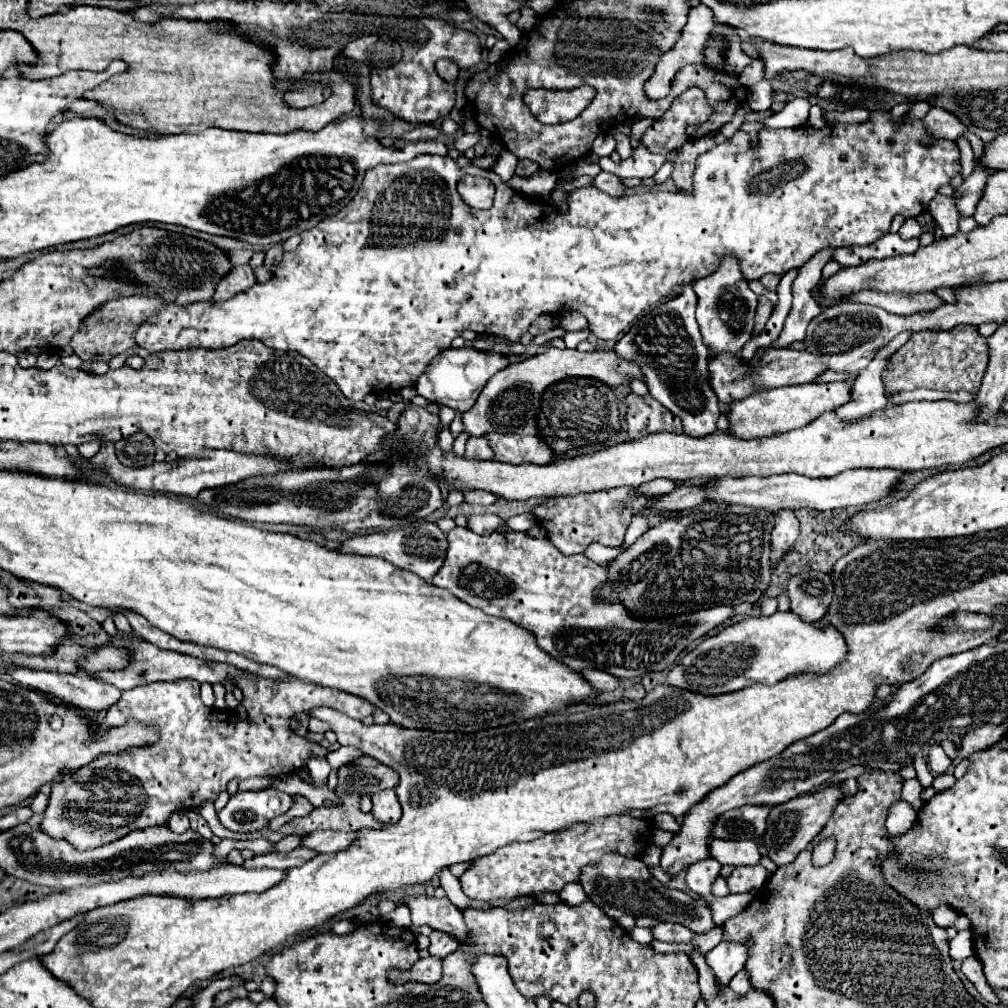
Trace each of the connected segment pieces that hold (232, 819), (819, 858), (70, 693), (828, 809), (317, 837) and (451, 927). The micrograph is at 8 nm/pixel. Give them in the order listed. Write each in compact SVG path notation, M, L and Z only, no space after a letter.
M273 787L257 793L237 791L229 797L229 803L221 811L217 811L217 819L229 831L249 833L267 827L269 821L277 815L283 815L291 807L291 803L293 797Z
M823 839L815 845L812 851L812 863L814 866L824 866L832 861L835 855L836 843L833 839Z
M11 667L11 669L5 669L5 673L17 685L23 685L23 687L29 687L29 689L37 689L37 691L41 691L45 695L51 695L51 697L57 697L57 699L61 699L65 703L73 703L73 705L77 705L83 711L101 711L107 705L117 703L119 697L121 697L121 691L117 687L107 685L107 683L103 683L99 679L93 679L89 675L77 677L77 673L53 673L53 671L29 669L29 667Z
M831 785L819 793L813 795L799 795L791 801L787 801L785 805L775 805L771 807L769 813L769 821L767 821L767 831L763 835L763 845L767 847L767 853L771 857L771 861L777 867L789 865L791 861L795 861L795 857L807 847L807 843L823 829L823 825L829 821L835 805L843 799L843 793L837 785Z
M319 831L311 833L303 839L303 847L317 849L319 853L337 853L347 849L357 839L357 833L343 833L343 831Z
M405 895L403 905L411 911L411 925L413 929L421 925L429 925L435 931L447 933L457 939L459 945L470 943L463 913L457 909L447 897L437 899L429 895Z

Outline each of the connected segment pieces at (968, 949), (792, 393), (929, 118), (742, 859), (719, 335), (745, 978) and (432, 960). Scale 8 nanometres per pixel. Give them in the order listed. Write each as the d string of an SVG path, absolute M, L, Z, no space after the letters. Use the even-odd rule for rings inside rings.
M961 931L951 939L951 959L963 961L967 957L975 955L975 945L973 945L973 933Z
M811 383L811 385L787 385L781 389L767 389L765 393L755 393L753 397L747 397L745 401L737 401L731 405L729 433L745 439L787 433L805 427L807 423L815 421L819 415L827 411L835 411L847 401L851 401L849 383Z
M935 107L923 117L923 125L931 137L951 139L951 141L955 141L963 131L967 131L967 127L955 115L951 115L945 109L935 109Z
M713 839L711 841L711 857L717 859L721 865L755 865L759 863L759 851L755 841L723 841Z
M725 257L717 273L699 279L693 289L697 295L697 323L703 343L711 355L737 355L753 335L753 319L757 307L757 295L749 289L737 261L733 257Z
M745 969L741 970L729 983L729 987L736 992L738 995L745 995L749 989L751 989L751 984L749 981L749 973Z
M425 957L419 959L411 971L403 973L405 981L417 981L417 983L437 983L443 975L441 959L437 957Z

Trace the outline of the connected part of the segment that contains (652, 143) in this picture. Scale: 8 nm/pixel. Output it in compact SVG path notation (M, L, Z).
M691 87L673 101L663 117L647 127L641 143L651 153L667 155L669 151L679 149L687 141L687 125L701 125L709 121L711 115L713 107L707 103L705 93L697 87Z

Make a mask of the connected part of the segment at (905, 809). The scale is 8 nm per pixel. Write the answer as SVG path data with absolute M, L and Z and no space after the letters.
M905 801L893 803L889 809L889 817L887 817L887 831L891 833L891 837L899 837L901 833L909 831L913 827L917 819L917 813L913 811L913 807Z

